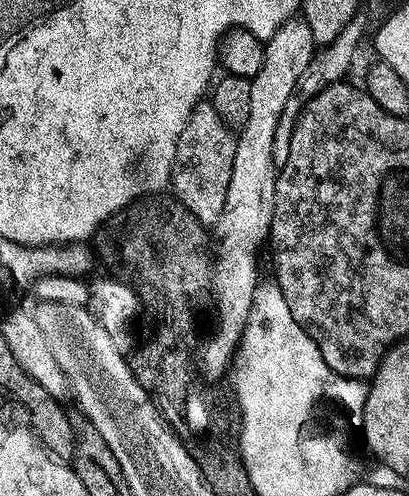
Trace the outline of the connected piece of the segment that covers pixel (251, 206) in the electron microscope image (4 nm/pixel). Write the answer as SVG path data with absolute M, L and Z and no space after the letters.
M294 17L285 24L265 43L265 56L259 73L251 80L251 114L247 117L247 125L240 128L235 145L235 165L231 169L231 185L227 185L227 205L221 214L219 230L223 235L217 243L217 252L214 258L213 273L213 303L217 305L217 329L208 341L199 361L202 372L210 380L219 378L227 369L232 357L234 360L240 341L248 328L255 309L259 291L259 271L257 259L259 249L265 240L270 238L275 213L275 185L277 184L278 160L273 160L273 153L277 146L277 138L281 130L281 118L285 115L285 106L293 95L301 75L310 74L315 60L315 44L311 37L311 29L304 18Z

